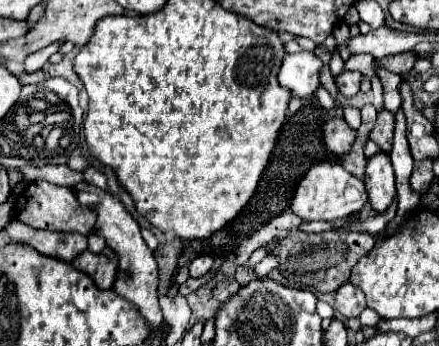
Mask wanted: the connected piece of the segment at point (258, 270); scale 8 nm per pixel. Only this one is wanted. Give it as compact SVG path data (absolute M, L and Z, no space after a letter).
M266 256L260 264L254 266L254 274L256 274L256 278L264 278L264 276L266 276L270 270L274 270L276 266L278 266L278 260L276 260L274 256L270 256L270 258Z

